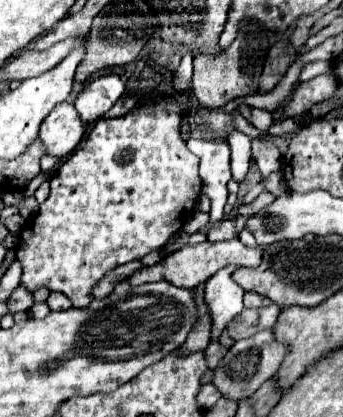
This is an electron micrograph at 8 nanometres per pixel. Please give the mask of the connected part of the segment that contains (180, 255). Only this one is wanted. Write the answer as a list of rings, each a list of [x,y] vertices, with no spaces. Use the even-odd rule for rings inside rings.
[[[238,238],[234,240],[226,240],[226,242],[202,242],[202,244],[194,244],[194,246],[184,246],[180,250],[176,250],[174,254],[166,256],[162,262],[158,262],[156,266],[148,266],[138,270],[134,276],[130,276],[130,284],[140,286],[144,282],[172,282],[178,284],[182,288],[196,288],[198,284],[204,284],[208,278],[212,278],[220,268],[232,264],[232,266],[248,266],[248,268],[258,268],[262,262],[262,248],[248,248],[244,246]]]

